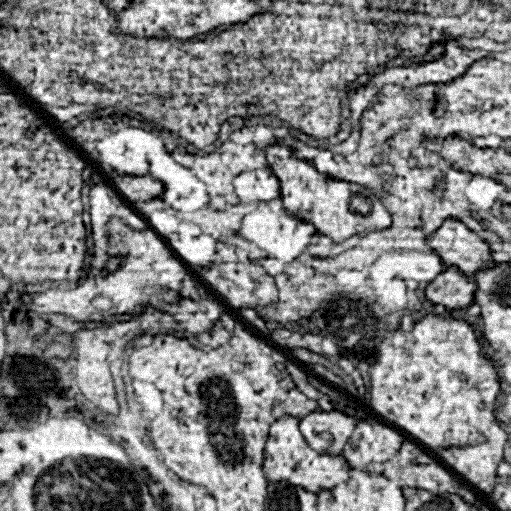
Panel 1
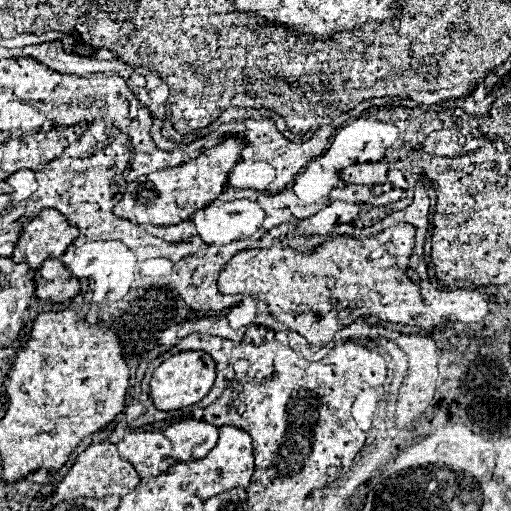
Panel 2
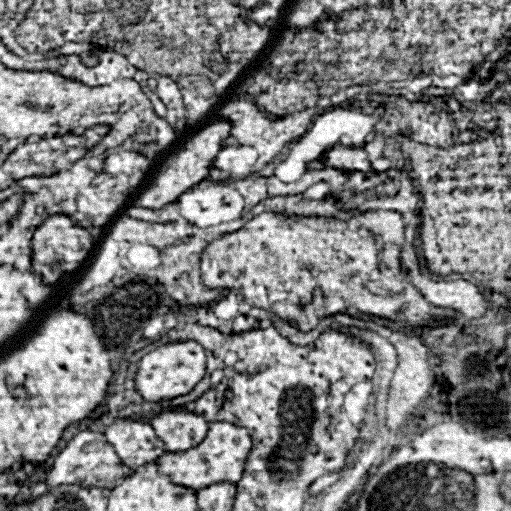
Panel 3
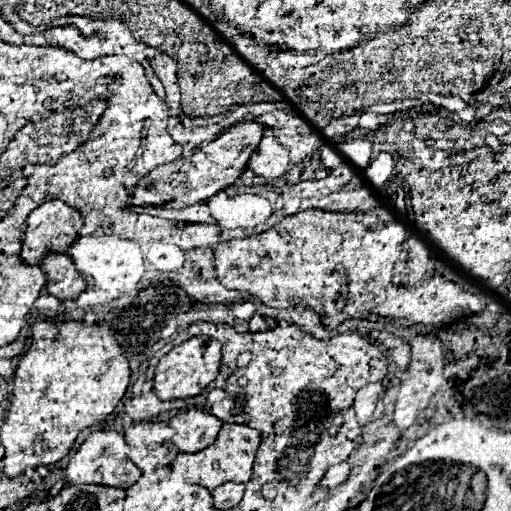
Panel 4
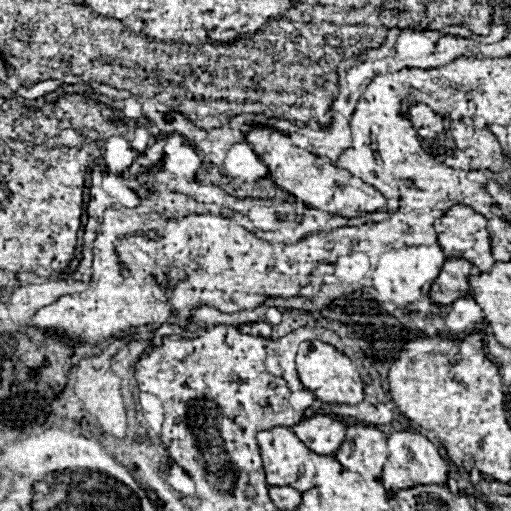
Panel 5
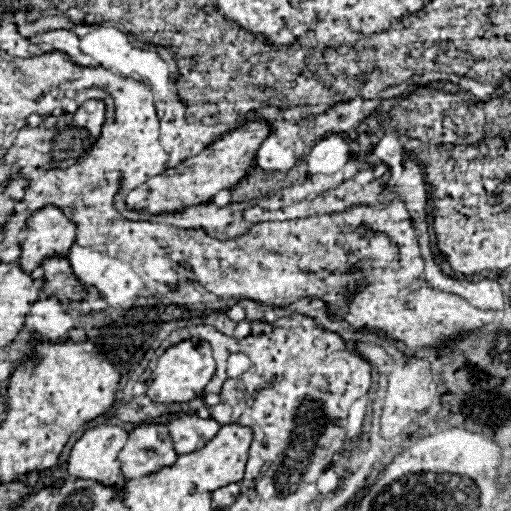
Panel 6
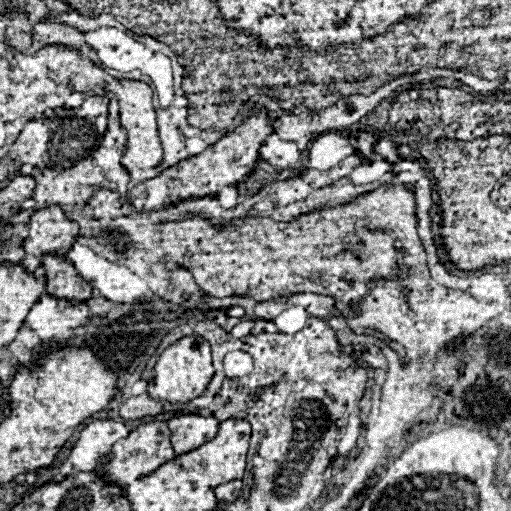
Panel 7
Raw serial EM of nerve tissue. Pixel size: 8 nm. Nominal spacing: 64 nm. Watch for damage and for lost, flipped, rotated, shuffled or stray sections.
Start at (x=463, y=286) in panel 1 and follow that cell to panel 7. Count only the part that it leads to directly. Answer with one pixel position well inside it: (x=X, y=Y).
(x=62, y=281)

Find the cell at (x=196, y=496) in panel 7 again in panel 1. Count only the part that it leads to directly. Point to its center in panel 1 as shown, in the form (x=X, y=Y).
(x=362, y=510)

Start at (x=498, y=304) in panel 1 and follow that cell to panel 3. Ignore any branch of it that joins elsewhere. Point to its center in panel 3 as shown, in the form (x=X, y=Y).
(x=14, y=313)

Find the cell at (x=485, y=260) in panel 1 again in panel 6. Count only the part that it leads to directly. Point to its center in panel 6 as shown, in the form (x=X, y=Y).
(x=50, y=234)

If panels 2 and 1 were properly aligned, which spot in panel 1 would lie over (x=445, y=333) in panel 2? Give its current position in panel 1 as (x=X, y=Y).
(x=68, y=330)

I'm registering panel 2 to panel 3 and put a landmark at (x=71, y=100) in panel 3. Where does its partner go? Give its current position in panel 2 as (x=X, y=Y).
(x=55, y=88)

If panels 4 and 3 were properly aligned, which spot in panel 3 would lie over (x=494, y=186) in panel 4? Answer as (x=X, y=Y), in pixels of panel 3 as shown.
(x=501, y=165)

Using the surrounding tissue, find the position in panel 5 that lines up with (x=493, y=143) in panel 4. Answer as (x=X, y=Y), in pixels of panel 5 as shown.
(x=4, y=128)

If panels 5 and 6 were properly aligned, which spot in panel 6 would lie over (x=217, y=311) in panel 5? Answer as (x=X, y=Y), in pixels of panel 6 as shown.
(x=293, y=311)

